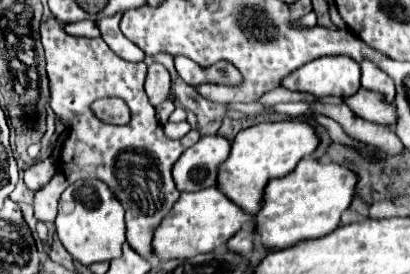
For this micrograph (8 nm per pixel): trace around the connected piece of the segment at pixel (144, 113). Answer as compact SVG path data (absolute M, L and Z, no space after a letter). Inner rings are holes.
M56 18L44 20L40 26L40 36L42 36L42 46L46 52L46 74L48 74L48 84L50 84L50 108L52 108L57 118L70 130L70 136L64 142L62 148L62 162L60 162L60 170L56 172L56 176L50 180L50 184L46 184L44 188L40 188L34 194L34 216L40 222L54 222L58 214L58 203L60 194L76 180L88 180L88 178L98 178L102 182L106 182L110 186L110 190L114 192L114 196L120 200L120 204L126 210L126 238L128 244L132 248L136 248L136 252L144 258L154 258L152 252L152 236L156 232L156 228L160 226L160 220L172 210L174 202L180 198L180 192L176 190L176 184L172 180L172 164L176 164L176 160L182 156L182 152L186 148L190 148L192 144L196 144L200 140L198 130L190 130L188 136L184 136L182 140L170 140L164 130L162 124L156 118L156 110L150 104L146 92L144 92L144 78L146 78L146 64L144 62L128 62L120 56L116 56L108 44L104 44L102 38L74 38L68 36L62 30L62 24ZM102 95L115 95L122 98L130 110L132 110L132 120L128 126L110 126L100 122L90 104L96 98L102 98Z

